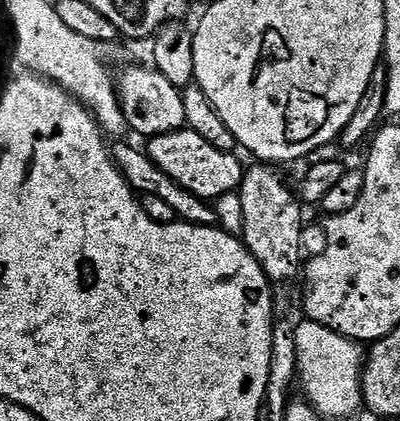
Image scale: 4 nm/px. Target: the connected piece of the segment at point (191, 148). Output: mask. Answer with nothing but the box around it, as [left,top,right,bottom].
[146,130,245,202]

